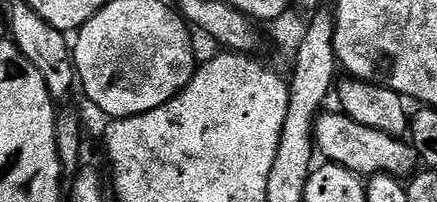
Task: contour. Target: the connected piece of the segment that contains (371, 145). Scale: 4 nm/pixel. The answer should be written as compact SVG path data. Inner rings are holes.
M323 111L314 121L314 142L319 153L322 152L327 161L339 164L352 170L358 176L369 178L386 172L390 176L401 177L402 168L410 168L419 163L418 153L405 139L389 136L380 130L372 130L372 126L360 126L360 122L348 119L341 111Z

